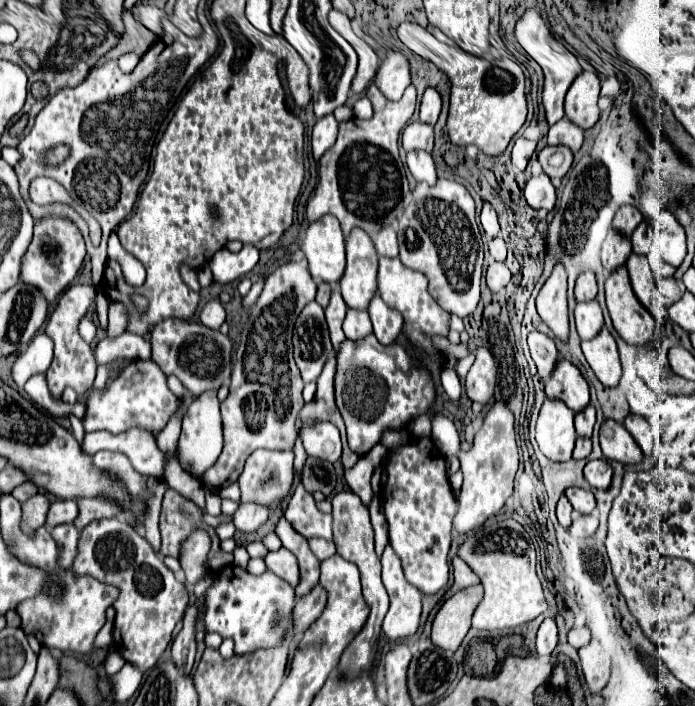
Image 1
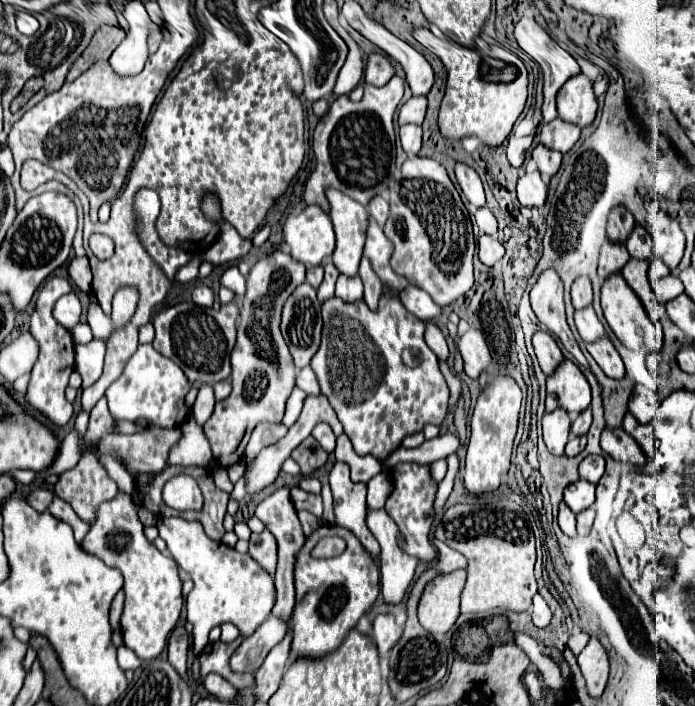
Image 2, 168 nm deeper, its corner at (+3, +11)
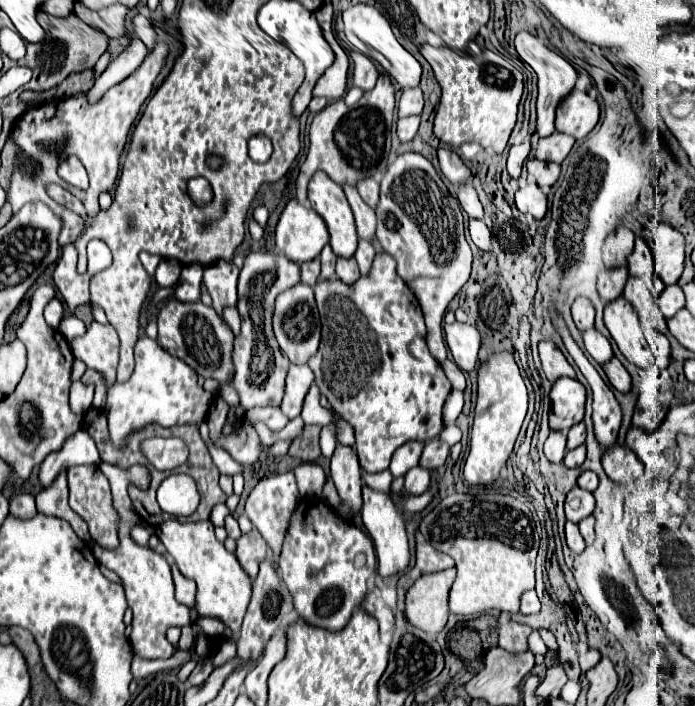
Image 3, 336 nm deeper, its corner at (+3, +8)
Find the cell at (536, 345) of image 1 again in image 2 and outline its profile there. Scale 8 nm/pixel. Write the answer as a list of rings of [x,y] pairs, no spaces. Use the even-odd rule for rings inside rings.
[[[537,331],[533,335],[533,347],[535,347],[535,355],[539,359],[543,373],[545,375],[555,373],[555,369],[563,363],[563,353],[561,353],[559,345],[555,343],[555,339],[545,331]]]

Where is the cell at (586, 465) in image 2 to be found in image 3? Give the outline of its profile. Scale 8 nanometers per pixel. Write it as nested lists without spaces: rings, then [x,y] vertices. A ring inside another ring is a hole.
[[[587,470],[587,472],[581,472],[581,476],[579,476],[577,484],[579,484],[579,488],[593,492],[593,490],[597,488],[597,484],[599,484],[599,478],[597,478],[597,474],[595,474],[595,472]]]

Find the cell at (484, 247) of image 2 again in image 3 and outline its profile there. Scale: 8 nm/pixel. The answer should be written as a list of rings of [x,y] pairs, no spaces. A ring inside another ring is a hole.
[[[471,220],[469,222],[469,234],[471,234],[471,240],[475,242],[477,248],[489,252],[491,250],[491,244],[493,244],[493,234],[491,230],[483,224],[483,220]]]

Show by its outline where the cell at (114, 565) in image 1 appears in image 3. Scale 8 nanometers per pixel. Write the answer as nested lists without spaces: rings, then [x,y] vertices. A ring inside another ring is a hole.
[[[101,464],[99,470],[107,476],[109,484],[111,484],[111,494],[113,494],[113,508],[119,514],[119,546],[115,550],[103,548],[97,542],[93,542],[93,554],[97,558],[97,562],[109,570],[113,570],[115,574],[121,576],[123,586],[125,586],[125,594],[127,594],[127,604],[133,610],[133,630],[129,634],[129,642],[133,648],[133,654],[139,658],[147,658],[147,660],[155,660],[155,658],[169,658],[175,650],[175,646],[167,640],[167,630],[171,626],[187,626],[189,624],[189,608],[185,604],[179,604],[175,600],[175,590],[173,590],[173,578],[171,578],[171,568],[167,564],[167,558],[155,550],[151,550],[149,546],[139,546],[133,538],[131,538],[131,528],[139,524],[139,516],[129,500],[127,494],[127,484],[133,483],[141,490],[146,490],[149,486],[151,477],[147,468],[141,466],[133,466],[129,470],[123,470],[119,466],[113,464]]]

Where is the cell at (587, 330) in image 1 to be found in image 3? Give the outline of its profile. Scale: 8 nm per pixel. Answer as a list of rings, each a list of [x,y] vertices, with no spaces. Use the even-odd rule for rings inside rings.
[[[589,328],[589,330],[583,332],[583,340],[585,340],[587,352],[589,352],[599,364],[605,364],[605,362],[611,360],[611,356],[613,356],[611,344],[609,344],[609,340],[607,340],[601,332],[597,332],[595,328]]]

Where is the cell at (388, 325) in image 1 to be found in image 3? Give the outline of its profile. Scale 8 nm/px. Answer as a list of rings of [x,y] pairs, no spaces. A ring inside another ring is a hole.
[[[359,240],[359,248],[357,248],[357,252],[355,252],[355,260],[357,260],[357,264],[359,264],[361,276],[367,276],[367,274],[369,274],[375,254],[377,254],[377,250],[375,250],[373,244],[369,244],[367,240]]]

